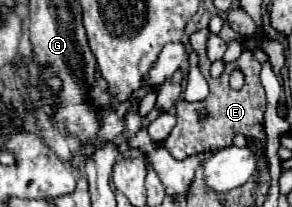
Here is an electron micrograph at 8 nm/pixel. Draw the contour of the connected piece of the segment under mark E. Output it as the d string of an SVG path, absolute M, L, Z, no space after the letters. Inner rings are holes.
M200 29L190 35L190 45L196 51L196 55L200 57L200 71L210 85L210 95L204 101L206 107L202 107L202 101L198 101L198 103L178 101L176 103L176 111L178 111L176 127L172 129L172 133L166 139L166 149L176 159L184 159L188 155L208 151L208 149L230 147L232 137L236 133L248 135L252 139L262 139L262 135L264 135L266 95L264 95L264 87L260 83L260 63L256 59L254 61L234 61L234 63L226 65L224 73L218 79L212 79L210 77L210 59L206 55L208 37L210 37L208 29ZM234 69L240 69L244 73L244 87L240 91L232 91L232 87L230 87L230 73Z

